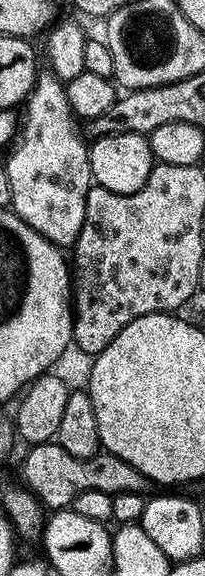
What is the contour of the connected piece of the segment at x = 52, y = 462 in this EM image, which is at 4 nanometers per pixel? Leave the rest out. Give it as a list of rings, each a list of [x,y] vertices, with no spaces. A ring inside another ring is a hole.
[[[57,442],[31,444],[25,451],[21,483],[47,509],[69,509],[72,498],[84,490],[104,490],[104,494],[109,496],[115,496],[118,492],[135,491],[136,473],[133,466],[124,462],[124,458],[116,458],[116,454],[111,452],[99,450],[94,456],[73,457]]]

